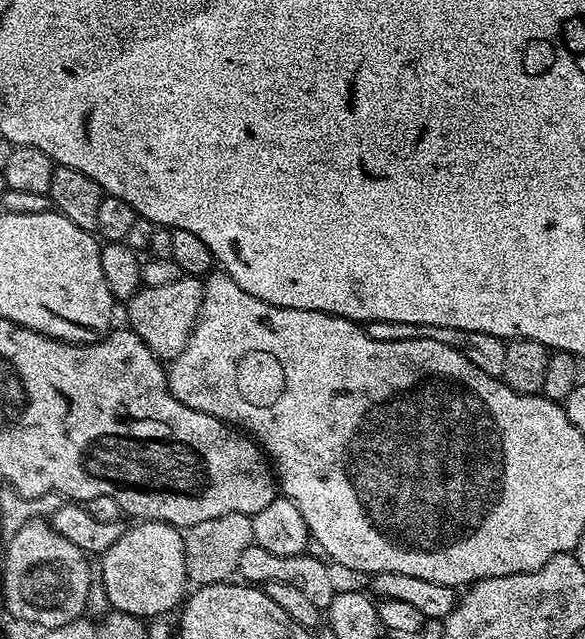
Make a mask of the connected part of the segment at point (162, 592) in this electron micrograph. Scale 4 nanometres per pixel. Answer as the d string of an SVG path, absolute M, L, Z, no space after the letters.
M144 520L132 525L101 557L103 592L112 604L110 607L116 612L140 618L163 616L171 611L174 613L184 603L189 588L185 574L183 532L172 524L162 524L156 520Z

